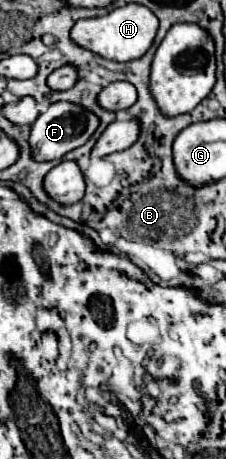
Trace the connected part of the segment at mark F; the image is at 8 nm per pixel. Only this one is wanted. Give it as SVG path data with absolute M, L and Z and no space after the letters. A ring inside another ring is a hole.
M54 103L50 105L30 127L28 133L28 143L32 149L32 157L34 161L52 161L52 159L60 159L62 155L66 155L68 151L84 145L90 135L96 131L98 127L98 117L92 115L90 111L82 109L80 105L74 103Z

